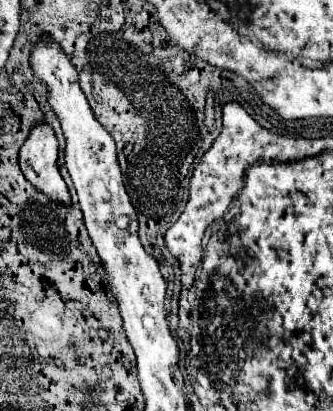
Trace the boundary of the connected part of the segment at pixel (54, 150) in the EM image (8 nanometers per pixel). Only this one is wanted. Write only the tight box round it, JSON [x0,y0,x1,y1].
[20,123,70,207]

